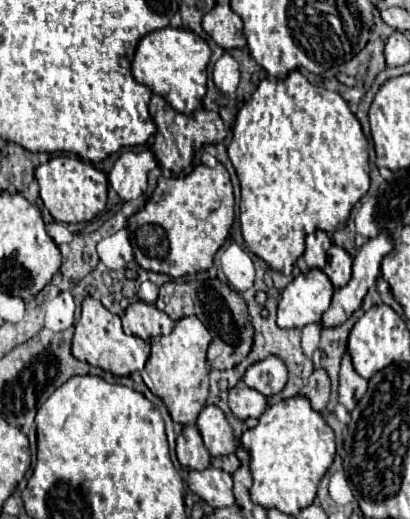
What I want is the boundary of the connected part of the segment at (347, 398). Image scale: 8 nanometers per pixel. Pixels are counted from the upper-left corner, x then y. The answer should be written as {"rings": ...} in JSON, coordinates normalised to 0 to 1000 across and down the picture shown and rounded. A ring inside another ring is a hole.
{"rings":[[[844,682],[834,690],[834,713],[829,713],[829,748],[824,748],[824,775],[859,794],[868,786],[868,778],[888,767],[893,759],[893,744],[898,736],[888,728],[878,728],[878,721],[868,721],[854,686]]]}

